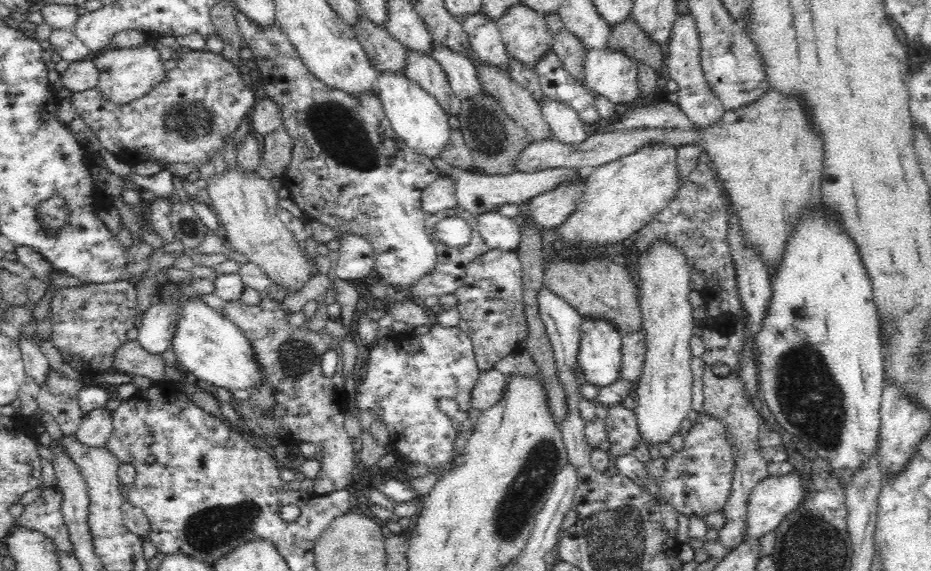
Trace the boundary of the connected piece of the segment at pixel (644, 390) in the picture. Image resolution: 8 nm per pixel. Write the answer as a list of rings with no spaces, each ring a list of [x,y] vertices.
[[[658,240],[646,252],[636,255],[637,266],[634,271],[640,282],[637,283],[639,305],[642,309],[642,326],[646,341],[645,359],[642,374],[637,380],[633,395],[636,399],[634,413],[637,418],[638,428],[646,446],[660,446],[660,443],[672,440],[672,436],[680,430],[682,420],[688,416],[692,404],[692,370],[690,363],[693,357],[690,340],[694,336],[692,328],[692,306],[688,301],[692,271],[686,265],[684,253],[675,246],[670,246],[665,240]]]

